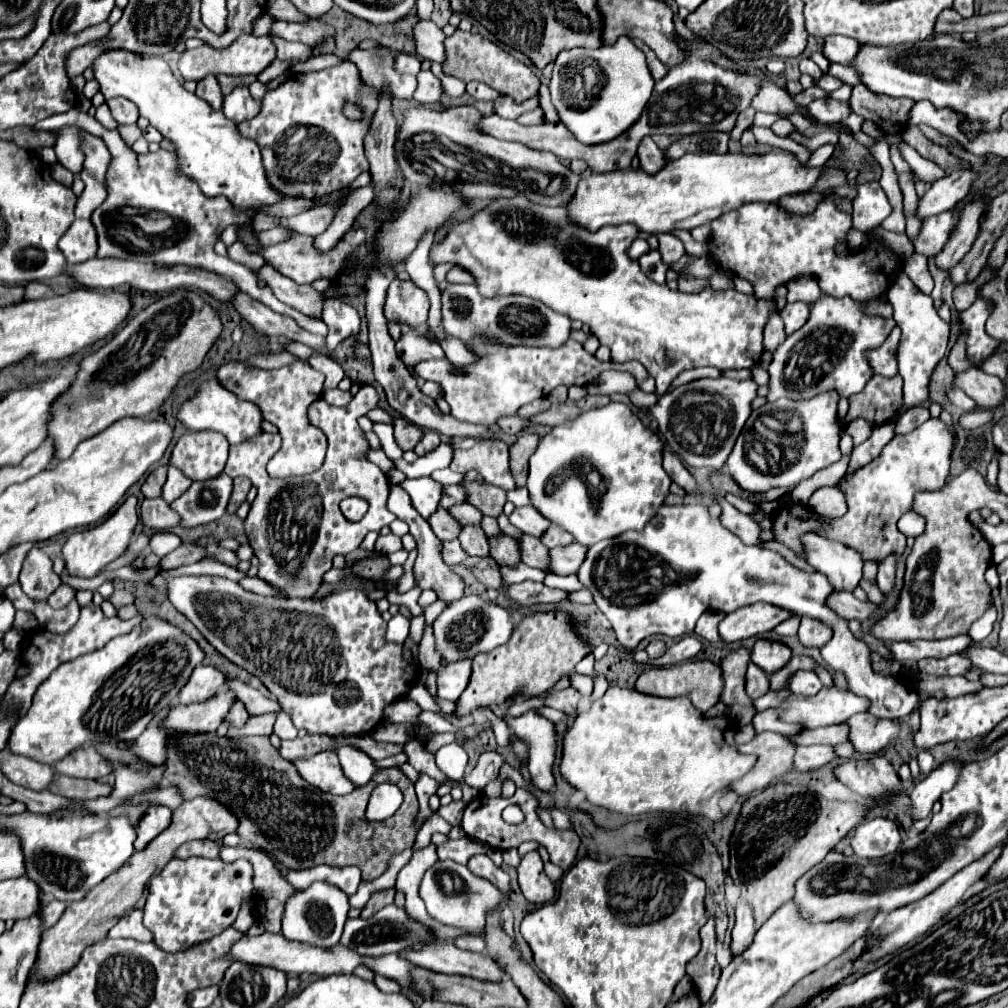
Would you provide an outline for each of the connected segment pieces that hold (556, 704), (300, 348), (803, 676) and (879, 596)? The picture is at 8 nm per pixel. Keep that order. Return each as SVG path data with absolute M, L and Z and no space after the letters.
M572 687L560 691L560 693L552 693L548 699L546 699L546 705L548 707L554 707L554 709L560 709L564 711L566 715L574 713L578 709L578 701L580 701L580 693Z
M290 343L290 345L286 345L286 351L288 353L292 353L292 355L296 355L296 357L300 357L300 359L310 359L310 355L314 355L316 351L312 351L312 347L304 347L304 345L300 345L300 343Z
M798 670L788 677L788 689L796 695L812 696L822 689L822 683L814 671Z
M862 578L859 586L867 593L868 599L871 602L882 604L885 600L885 595L880 591L876 583L870 583Z

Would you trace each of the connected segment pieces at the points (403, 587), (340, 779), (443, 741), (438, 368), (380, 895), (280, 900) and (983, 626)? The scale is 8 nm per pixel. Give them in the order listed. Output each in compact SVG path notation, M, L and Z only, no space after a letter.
M417 549L410 551L408 558L403 565L404 574L398 579L398 585L396 591L399 593L405 593L411 590L415 586L413 576L413 566L417 557Z
M336 751L318 753L306 761L294 761L294 765L308 783L326 793L348 795L356 789L356 785L344 775Z
M437 733L433 739L425 744L425 749L432 754L435 754L440 747L452 743L452 733Z
M568 339L564 347L558 349L536 349L536 347L484 347L484 343L476 343L472 347L480 359L466 367L466 375L456 375L450 369L450 363L428 359L414 367L414 373L422 379L432 379L442 385L444 399L450 405L450 413L466 423L492 427L502 417L512 417L516 411L532 403L538 397L546 397L558 385L588 385L596 379L596 375L604 369L620 369L628 371L638 379L638 387L646 393L654 393L652 375L640 361L626 361L626 363L602 363L594 355L586 353L578 341Z
M390 888L384 891L379 891L372 895L371 899L366 903L364 911L362 911L362 917L372 917L378 909L384 909L387 905L394 903L395 889Z
M222 847L220 859L224 863L234 863L236 859L246 859L254 867L254 891L260 895L258 915L266 931L280 933L280 923L284 915L286 901L296 893L292 883L276 867L276 863L260 849L248 847Z
M996 609L988 611L988 615L986 615L984 619L980 619L980 621L976 621L976 623L972 623L972 627L970 627L968 635L972 637L972 641L984 641L984 639L992 633L994 623L996 623Z

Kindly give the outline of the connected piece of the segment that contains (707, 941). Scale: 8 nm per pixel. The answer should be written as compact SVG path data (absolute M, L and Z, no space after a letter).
M708 919L708 923L700 929L700 937L702 937L702 949L686 965L686 973L690 975L696 991L700 993L700 1001L706 1003L712 997L712 991L716 989L718 977L720 977L720 967L716 963L714 919Z

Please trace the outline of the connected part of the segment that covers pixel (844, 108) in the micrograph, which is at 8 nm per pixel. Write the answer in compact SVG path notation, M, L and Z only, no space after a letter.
M816 99L808 105L808 111L818 123L828 125L828 123L836 123L840 119L846 119L852 113L852 107L850 107L850 101Z

